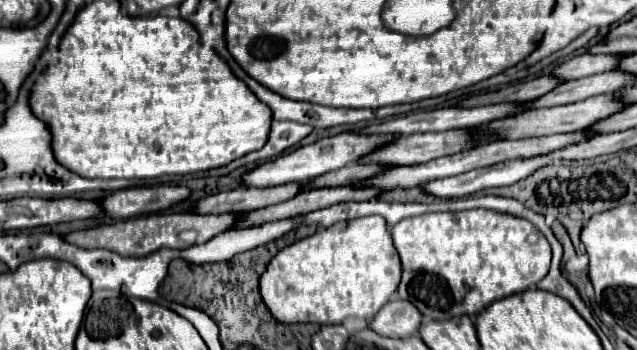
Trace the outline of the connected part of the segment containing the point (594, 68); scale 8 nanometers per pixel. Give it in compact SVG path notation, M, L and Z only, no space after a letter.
M582 54L582 56L574 56L566 62L562 62L560 66L556 66L550 74L554 78L560 78L562 82L566 80L578 80L578 78L586 78L586 76L594 76L594 74L602 74L608 70L614 70L620 62L620 56L612 56L612 54Z

